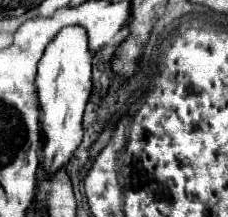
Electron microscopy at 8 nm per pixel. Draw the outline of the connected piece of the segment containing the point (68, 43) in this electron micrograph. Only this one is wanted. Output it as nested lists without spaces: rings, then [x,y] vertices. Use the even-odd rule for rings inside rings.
[[[63,27],[47,45],[37,71],[37,93],[41,103],[41,167],[47,175],[63,169],[83,139],[83,109],[91,95],[91,59],[83,27]]]

